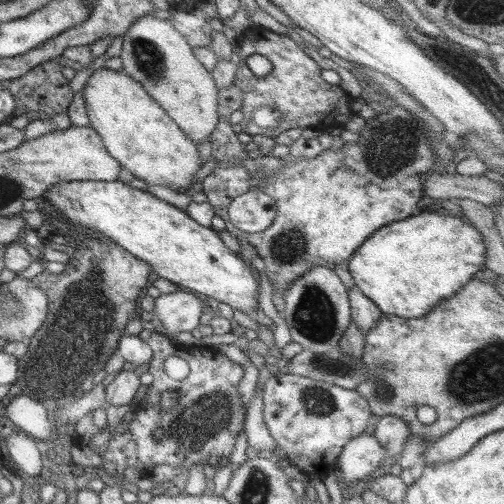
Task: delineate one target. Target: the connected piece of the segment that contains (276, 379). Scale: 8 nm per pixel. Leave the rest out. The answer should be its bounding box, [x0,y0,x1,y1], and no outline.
[261,373,372,481]

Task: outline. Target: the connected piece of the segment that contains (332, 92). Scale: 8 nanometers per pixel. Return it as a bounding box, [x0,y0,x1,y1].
[233,25,356,138]

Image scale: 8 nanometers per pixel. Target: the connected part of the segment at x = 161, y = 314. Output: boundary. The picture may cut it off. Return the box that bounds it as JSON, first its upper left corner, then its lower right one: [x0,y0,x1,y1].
[154,290,206,342]

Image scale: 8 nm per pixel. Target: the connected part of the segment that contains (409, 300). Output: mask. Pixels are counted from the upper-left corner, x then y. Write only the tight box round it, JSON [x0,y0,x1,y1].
[347,211,485,318]

